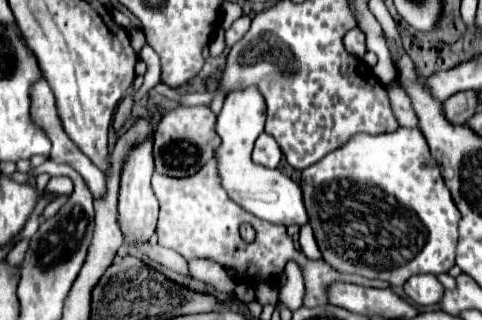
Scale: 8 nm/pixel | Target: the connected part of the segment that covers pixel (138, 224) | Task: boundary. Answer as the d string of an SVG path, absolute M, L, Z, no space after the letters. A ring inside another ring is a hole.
M144 141L140 147L132 149L124 161L122 169L122 183L120 183L120 197L118 197L118 223L124 235L126 245L134 245L136 241L146 241L154 235L156 221L158 221L158 201L154 197L150 177L154 171L152 159L152 141Z

